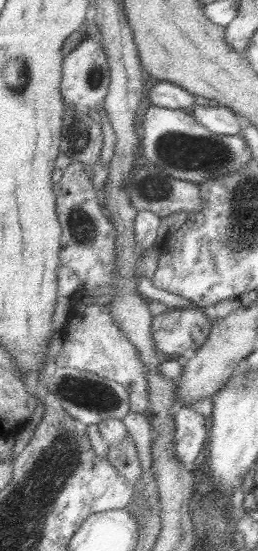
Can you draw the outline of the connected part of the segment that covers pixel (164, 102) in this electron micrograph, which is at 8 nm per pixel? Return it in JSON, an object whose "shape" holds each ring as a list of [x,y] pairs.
{"shape":[[[158,81],[148,90],[150,105],[171,110],[188,111],[194,103],[194,96],[173,83]]]}

